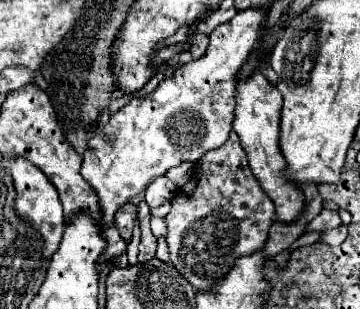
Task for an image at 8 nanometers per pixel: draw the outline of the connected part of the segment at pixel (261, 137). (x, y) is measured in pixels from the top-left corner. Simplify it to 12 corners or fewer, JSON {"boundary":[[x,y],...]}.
{"boundary":[[260,71],[236,87],[234,131],[276,221],[304,207],[280,179],[282,93]]}

